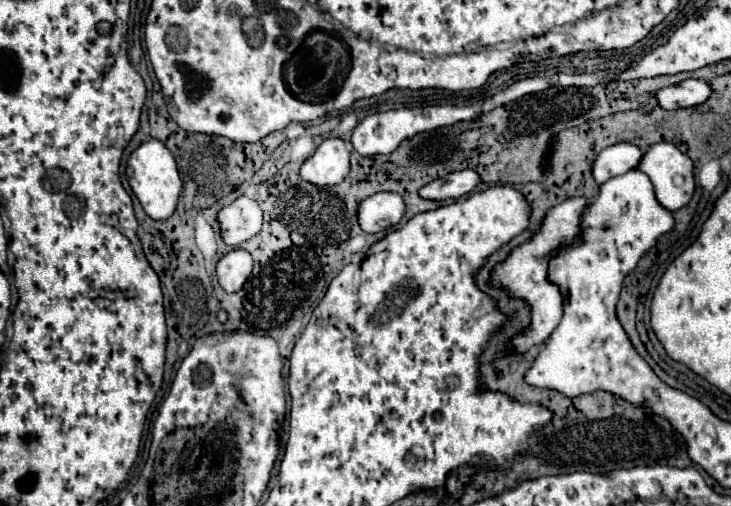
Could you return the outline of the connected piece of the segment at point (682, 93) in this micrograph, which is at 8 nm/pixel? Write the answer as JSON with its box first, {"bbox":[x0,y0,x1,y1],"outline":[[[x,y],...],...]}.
{"bbox":[655,80,711,110],"outline":[[[683,80],[681,84],[661,88],[655,98],[663,110],[677,110],[703,104],[711,94],[711,86],[705,80]]]}

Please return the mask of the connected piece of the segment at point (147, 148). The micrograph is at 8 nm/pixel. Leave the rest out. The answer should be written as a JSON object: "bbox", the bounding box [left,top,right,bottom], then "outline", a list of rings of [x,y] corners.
{"bbox":[127,138,181,220],"outline":[[[151,138],[131,152],[131,156],[127,160],[127,168],[131,172],[129,174],[129,186],[135,192],[135,196],[139,198],[143,210],[153,220],[169,218],[177,206],[177,198],[181,192],[181,178],[179,178],[177,164],[175,164],[171,150],[161,140]]]}

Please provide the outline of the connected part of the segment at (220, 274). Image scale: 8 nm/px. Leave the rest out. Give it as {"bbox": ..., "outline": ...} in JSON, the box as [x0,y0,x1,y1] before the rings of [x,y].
{"bbox":[217,248,253,292],"outline":[[[235,248],[227,252],[217,264],[217,278],[225,292],[237,292],[243,288],[253,268],[253,258],[247,250]]]}

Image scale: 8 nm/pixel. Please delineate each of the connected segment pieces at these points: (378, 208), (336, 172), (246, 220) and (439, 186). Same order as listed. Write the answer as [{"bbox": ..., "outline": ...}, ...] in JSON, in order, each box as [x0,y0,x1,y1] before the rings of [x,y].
[{"bbox":[359,192,403,234],"outline":[[[377,192],[359,206],[359,226],[367,234],[383,232],[403,218],[403,198],[395,192]]]},{"bbox":[301,138,349,186],"outline":[[[327,138],[301,166],[301,178],[315,186],[339,184],[349,174],[349,150],[341,138]]]},{"bbox":[217,196,261,246],"outline":[[[239,196],[229,206],[217,212],[217,222],[221,226],[221,238],[229,246],[239,246],[261,230],[261,208],[255,200]]]},{"bbox":[419,170,481,200],"outline":[[[461,170],[461,172],[451,172],[445,178],[437,178],[425,186],[421,186],[419,196],[425,200],[457,200],[465,194],[469,194],[477,184],[481,182],[479,174],[473,170]]]}]

